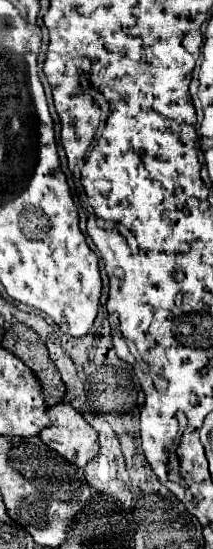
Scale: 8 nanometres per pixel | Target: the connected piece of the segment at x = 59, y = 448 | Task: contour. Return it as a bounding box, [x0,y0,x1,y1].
[39,403,99,467]

